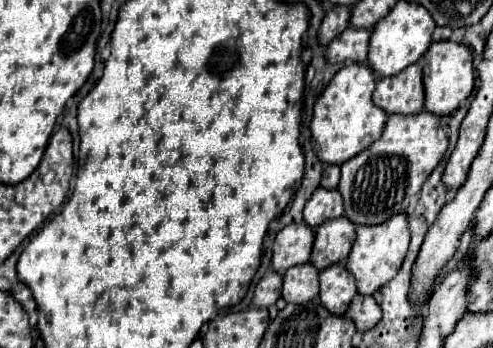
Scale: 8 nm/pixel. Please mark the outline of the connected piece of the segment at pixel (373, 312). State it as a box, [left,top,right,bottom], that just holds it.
[345,293,381,331]

